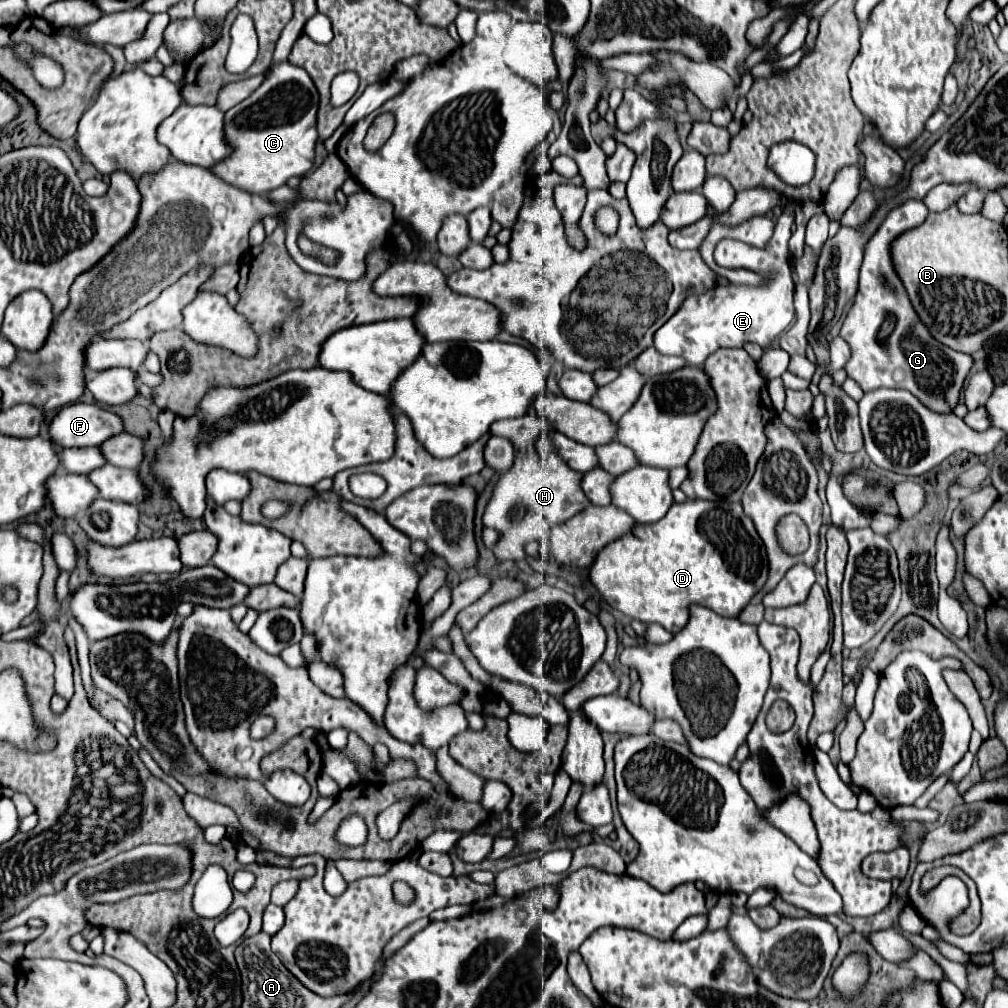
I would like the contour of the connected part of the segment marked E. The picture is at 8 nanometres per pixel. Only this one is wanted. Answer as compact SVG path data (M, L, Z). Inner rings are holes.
M794 203L784 211L774 227L774 235L766 247L752 247L740 241L724 239L716 245L716 261L724 267L744 267L764 277L764 285L746 287L734 283L720 283L704 293L690 293L680 309L670 317L670 323L662 325L654 335L654 347L662 355L678 355L688 361L688 365L702 365L714 351L722 347L744 347L746 343L758 343L760 347L770 347L774 339L792 323L794 319L794 283L788 265L788 239L790 227L794 223Z

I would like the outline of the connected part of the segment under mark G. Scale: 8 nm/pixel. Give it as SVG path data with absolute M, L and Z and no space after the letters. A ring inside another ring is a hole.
M908 199L906 203L894 207L876 233L870 237L864 249L864 263L860 269L860 285L854 299L854 305L842 325L840 337L844 337L852 347L852 357L846 363L848 375L864 389L874 391L880 387L906 389L922 401L928 409L936 413L952 413L958 405L960 391L964 381L974 365L974 357L946 347L932 337L930 329L920 321L914 311L906 287L898 273L894 271L892 261L892 243L904 233L924 223L928 209L918 199ZM892 321L894 329L888 339L880 341L880 327Z

